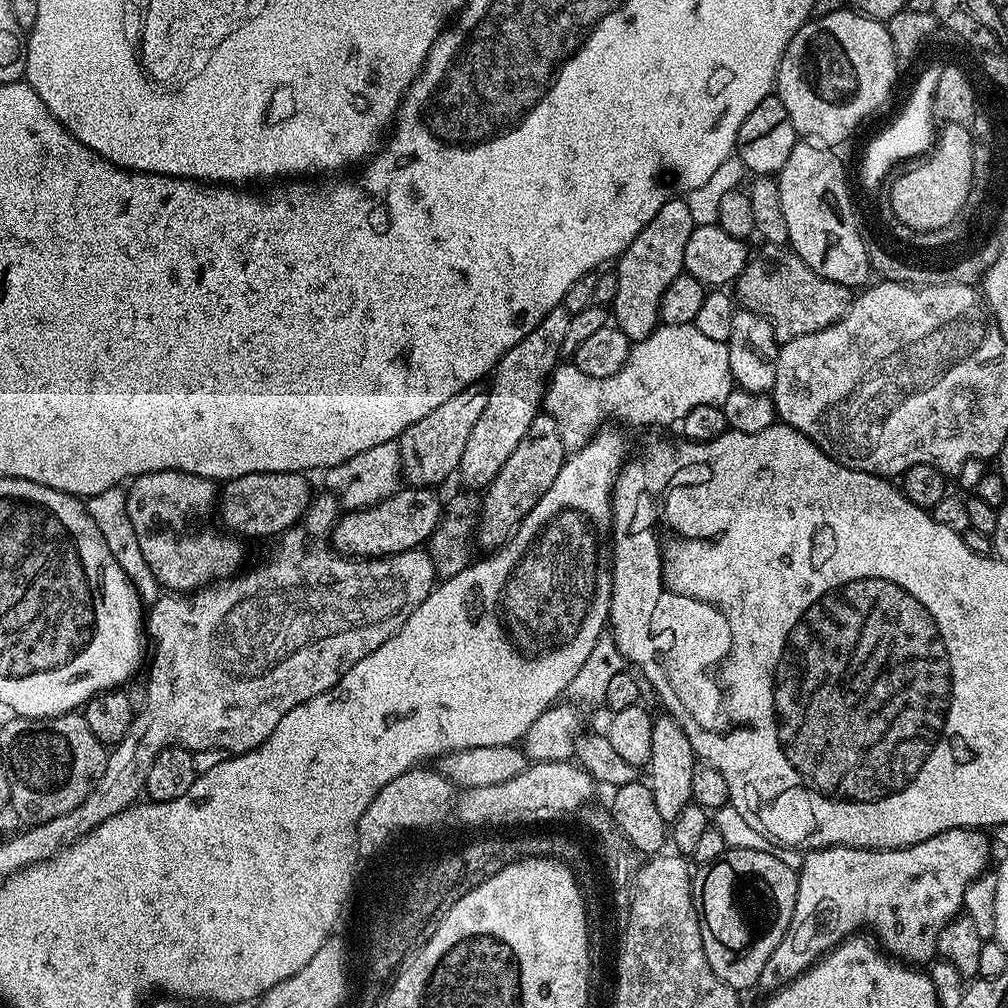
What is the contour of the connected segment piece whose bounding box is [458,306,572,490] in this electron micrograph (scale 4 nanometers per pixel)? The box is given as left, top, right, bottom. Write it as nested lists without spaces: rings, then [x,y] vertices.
[[[561,306],[550,310],[522,342],[518,342],[508,353],[501,358],[491,373],[486,410],[482,410],[482,418],[470,430],[470,439],[466,442],[466,450],[462,454],[462,462],[458,469],[459,475],[464,475],[464,480],[469,489],[484,490],[492,483],[492,479],[502,470],[506,458],[514,454],[518,442],[530,430],[530,422],[541,415],[544,403],[544,393],[548,381],[556,371],[562,358],[562,342],[566,342],[566,330],[570,326],[572,313]]]

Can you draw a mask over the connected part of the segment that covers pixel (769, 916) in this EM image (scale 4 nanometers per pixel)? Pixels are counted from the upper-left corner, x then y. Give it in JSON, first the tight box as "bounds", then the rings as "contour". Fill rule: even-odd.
{"bounds":[694,847,798,990],"contour":[[[729,847],[719,858],[695,873],[694,895],[706,962],[710,962],[710,970],[714,970],[714,974],[726,982],[726,986],[745,990],[752,987],[755,989],[759,985],[762,966],[770,962],[770,954],[778,950],[778,942],[782,942],[788,927],[792,925],[797,894],[798,872],[786,866],[775,851]]]}

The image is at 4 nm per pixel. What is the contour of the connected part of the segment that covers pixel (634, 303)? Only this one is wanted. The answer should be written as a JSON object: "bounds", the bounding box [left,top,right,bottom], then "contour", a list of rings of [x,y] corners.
{"bounds":[610,199,697,341],"contour":[[[687,199],[668,200],[666,206],[662,206],[662,210],[654,214],[652,221],[642,230],[642,234],[638,234],[638,238],[634,238],[634,242],[630,242],[627,250],[615,261],[614,271],[618,278],[618,294],[614,294],[610,312],[611,315],[612,312],[616,315],[615,323],[623,329],[630,341],[645,340],[652,333],[652,329],[657,327],[660,319],[660,299],[666,286],[670,286],[670,282],[674,282],[674,278],[678,278],[684,272],[686,242],[690,242],[690,234],[695,227],[697,225],[694,218],[690,218]]]}

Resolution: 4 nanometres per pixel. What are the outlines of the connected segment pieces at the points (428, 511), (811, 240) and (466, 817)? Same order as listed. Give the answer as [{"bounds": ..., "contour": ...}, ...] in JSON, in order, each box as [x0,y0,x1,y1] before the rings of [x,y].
[{"bounds":[331,486,442,558],"contour":[[[404,486],[368,508],[345,511],[332,527],[331,547],[349,558],[375,558],[410,552],[427,545],[440,524],[442,500],[428,486]]]},{"bounds":[778,142,870,290],"contour":[[[797,142],[794,150],[790,150],[790,158],[786,158],[786,166],[782,166],[778,174],[778,194],[782,194],[782,214],[786,217],[791,251],[822,278],[856,290],[869,283],[870,265],[859,230],[858,212],[856,208],[852,209],[852,196],[848,193],[848,176],[844,173],[844,164],[832,152],[835,151],[816,142]]]},{"bounds":[456,760,594,828],"contour":[[[542,760],[539,762],[529,763],[524,772],[522,774],[518,774],[518,778],[510,778],[510,782],[498,782],[498,786],[478,786],[477,788],[467,789],[467,791],[465,791],[463,795],[459,797],[456,812],[458,816],[460,814],[461,822],[464,824],[469,824],[469,826],[472,828],[484,828],[487,826],[487,824],[489,824],[489,826],[492,828],[500,828],[503,826],[503,824],[544,824],[540,826],[548,826],[551,825],[548,824],[551,822],[551,820],[560,820],[563,818],[563,816],[571,816],[571,818],[575,817],[577,813],[581,811],[579,808],[591,798],[592,787],[594,787],[594,781],[591,774],[585,772],[579,763],[569,762],[566,760],[559,760],[558,762],[546,762],[545,760]]]}]

